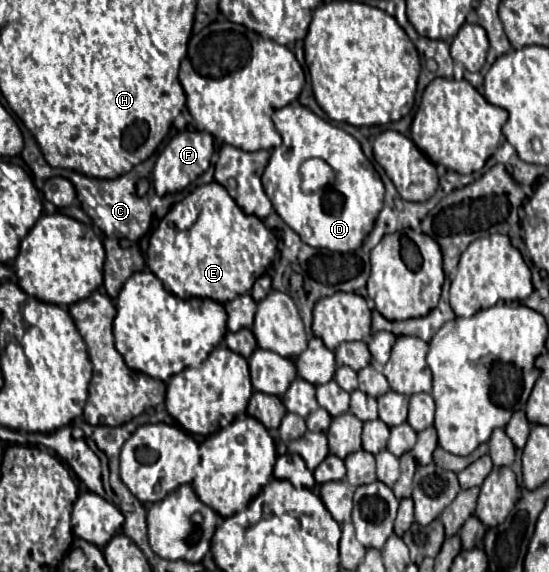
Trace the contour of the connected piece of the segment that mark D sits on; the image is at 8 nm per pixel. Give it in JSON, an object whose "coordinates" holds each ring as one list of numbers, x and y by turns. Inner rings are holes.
{"coordinates":[[289,104,283,110,277,110,273,114,273,124,281,134,283,144,271,152,271,160,263,172,263,188,275,212,313,248,327,248,333,252,361,248,383,208,385,186,373,164,365,158,359,142,301,104],[307,158,323,158,335,170,339,184,317,194,303,194,299,166]]}

